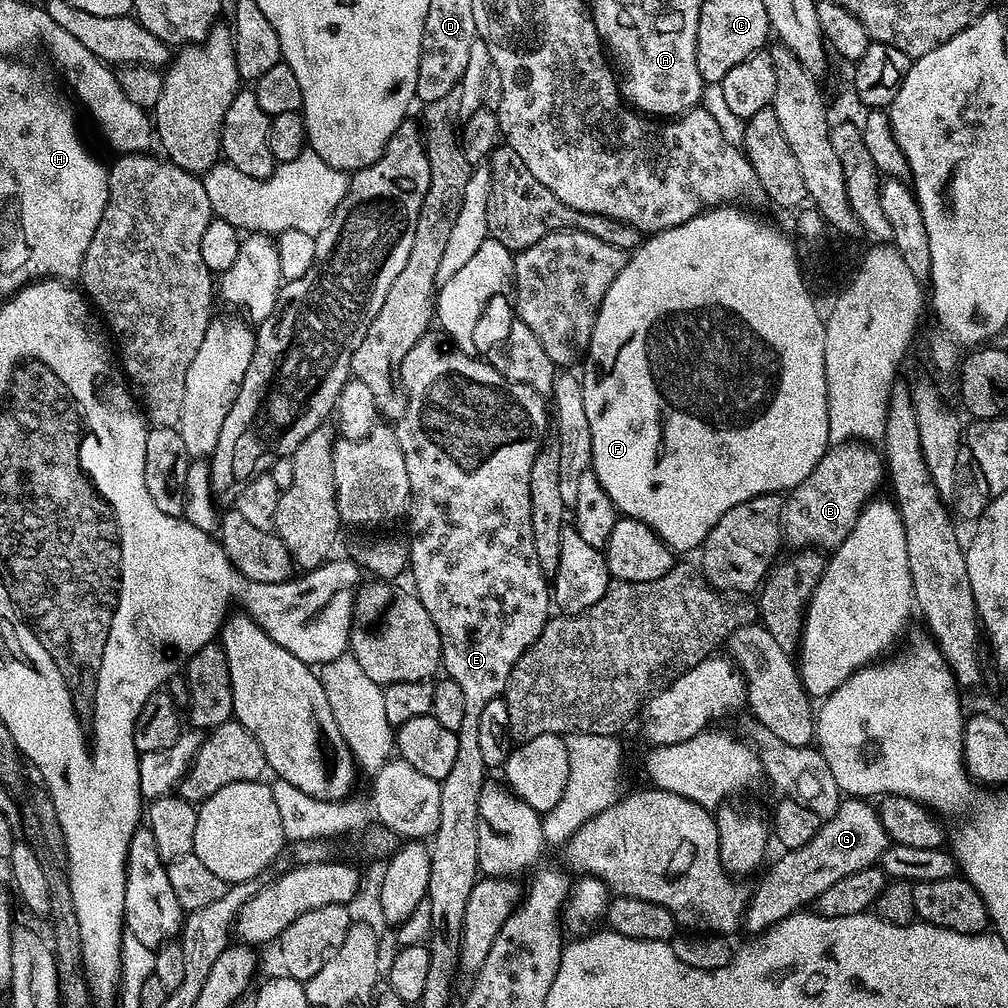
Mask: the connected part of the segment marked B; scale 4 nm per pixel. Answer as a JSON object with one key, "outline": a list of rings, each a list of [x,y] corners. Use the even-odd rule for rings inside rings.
{"outline":[[[849,442],[829,447],[811,474],[787,493],[780,530],[785,545],[793,549],[813,547],[834,550],[850,534],[864,505],[877,495],[886,480],[883,455],[871,443]]]}

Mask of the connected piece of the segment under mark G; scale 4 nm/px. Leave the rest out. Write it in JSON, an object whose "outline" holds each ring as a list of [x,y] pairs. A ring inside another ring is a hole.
{"outline":[[[864,798],[841,799],[833,816],[821,823],[806,846],[779,853],[781,856],[761,878],[760,885],[751,889],[748,907],[744,910],[743,931],[751,934],[767,932],[772,925],[789,919],[805,906],[811,905],[822,894],[822,890],[830,890],[834,882],[842,882],[842,878],[858,874],[879,861],[890,841],[888,831],[880,821],[879,811],[868,804],[871,803]]]}

